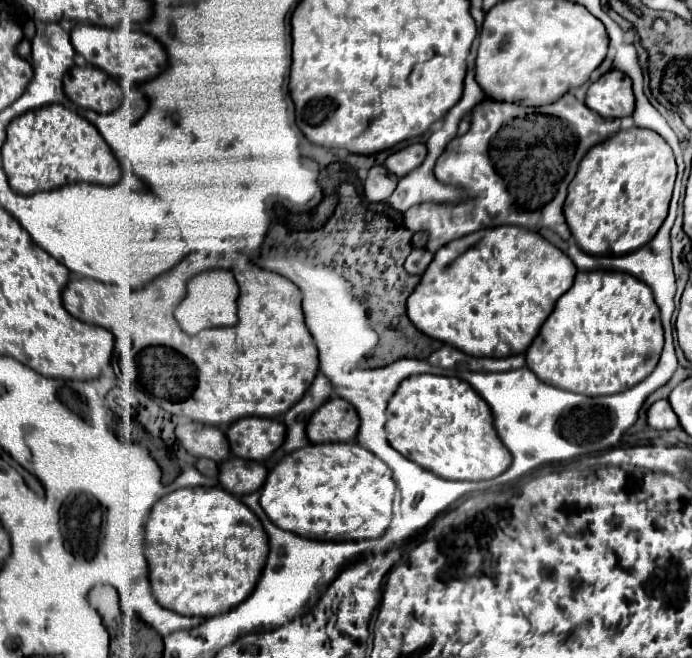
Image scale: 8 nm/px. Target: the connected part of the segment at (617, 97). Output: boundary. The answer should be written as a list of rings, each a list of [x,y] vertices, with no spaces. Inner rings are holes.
[[[619,70],[605,72],[599,80],[589,84],[585,104],[603,118],[631,116],[635,108],[631,80]]]

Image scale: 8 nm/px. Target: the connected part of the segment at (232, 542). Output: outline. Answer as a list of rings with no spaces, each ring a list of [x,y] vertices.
[[[179,488],[153,504],[145,522],[145,560],[151,592],[163,608],[181,616],[211,618],[241,604],[257,584],[269,554],[267,534],[257,516],[239,498],[215,488]]]

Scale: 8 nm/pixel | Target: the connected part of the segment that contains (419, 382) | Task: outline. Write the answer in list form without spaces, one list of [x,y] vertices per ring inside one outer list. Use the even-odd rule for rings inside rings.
[[[419,374],[405,378],[387,406],[387,440],[405,458],[447,480],[489,480],[503,474],[511,464],[509,450],[501,444],[487,402],[459,378]]]

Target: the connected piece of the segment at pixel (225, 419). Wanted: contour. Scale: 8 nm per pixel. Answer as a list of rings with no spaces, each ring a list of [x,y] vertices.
[[[193,252],[185,256],[185,260],[181,260],[177,266],[173,266],[169,272],[157,276],[153,282],[149,282],[145,288],[137,292],[119,292],[119,286],[115,284],[103,284],[93,278],[75,278],[63,290],[63,306],[77,320],[107,328],[117,340],[127,338],[133,346],[131,350],[135,354],[141,386],[163,410],[171,414],[187,416],[191,420],[213,426],[233,424],[243,416],[275,418],[285,414],[305,394],[309,382],[313,382],[319,370],[317,348],[313,344],[313,338],[309,336],[307,326],[303,324],[299,288],[291,280],[275,272],[261,270],[259,266],[251,264],[249,258],[239,256],[231,268],[241,290],[237,300],[239,324],[231,328],[203,330],[195,336],[189,336],[179,328],[173,310],[185,298],[189,278],[199,274],[199,270],[207,270],[205,260],[207,260],[205,254]]]

